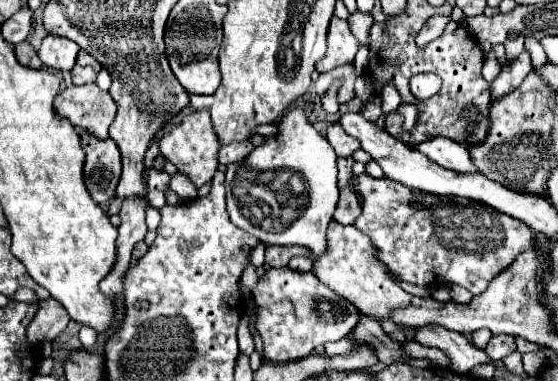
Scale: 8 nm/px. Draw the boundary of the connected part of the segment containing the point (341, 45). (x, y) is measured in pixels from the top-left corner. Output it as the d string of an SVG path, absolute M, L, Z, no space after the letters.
M333 17L329 25L329 33L327 33L327 53L315 65L315 69L319 73L327 73L339 65L353 63L357 51L359 51L359 41L353 37L349 23Z

